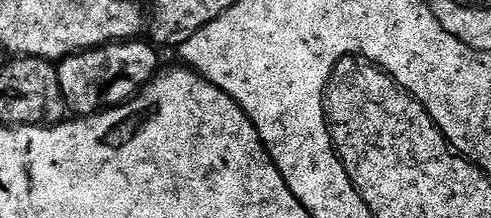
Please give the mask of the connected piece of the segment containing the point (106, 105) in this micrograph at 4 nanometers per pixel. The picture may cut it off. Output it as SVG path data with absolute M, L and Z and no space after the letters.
M115 41L106 44L105 47L96 47L93 51L79 51L76 55L67 55L57 64L58 80L62 89L62 98L67 108L71 107L78 117L96 115L112 107L119 107L133 99L151 79L159 74L158 55L155 48L149 42L143 41Z

